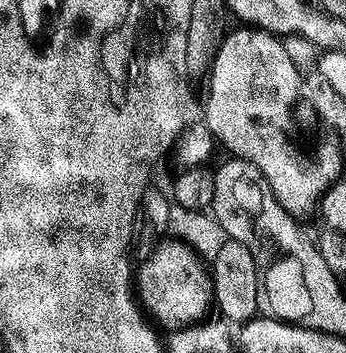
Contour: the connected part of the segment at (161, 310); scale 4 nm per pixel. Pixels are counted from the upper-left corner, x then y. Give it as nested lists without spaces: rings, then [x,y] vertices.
[[[171,237],[160,242],[153,254],[138,264],[133,283],[137,288],[137,299],[142,310],[160,328],[167,327],[168,332],[200,322],[207,315],[206,311],[213,307],[210,270],[205,266],[199,252],[182,239]]]

